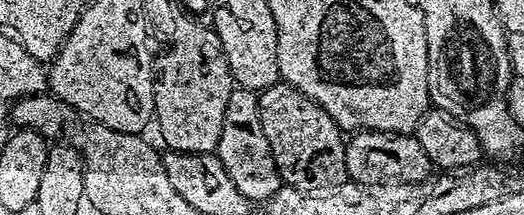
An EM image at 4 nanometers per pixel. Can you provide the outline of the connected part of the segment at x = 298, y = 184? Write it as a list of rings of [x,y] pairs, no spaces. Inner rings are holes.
[[[280,80],[259,94],[259,115],[282,185],[318,195],[338,191],[348,181],[344,131],[316,102]]]

